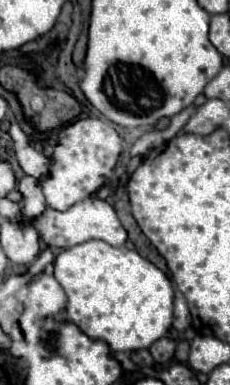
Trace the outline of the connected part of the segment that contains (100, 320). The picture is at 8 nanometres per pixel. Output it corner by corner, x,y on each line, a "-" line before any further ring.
87,240
73,248
61,250
55,256
53,276
67,294
67,308
59,320
73,320
93,340
105,340
115,352
131,352
149,348
155,340
167,334
173,322
173,284
163,270
145,260
139,252
125,246
115,248
103,240

